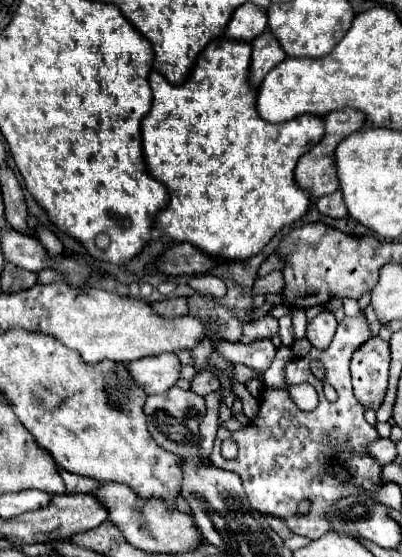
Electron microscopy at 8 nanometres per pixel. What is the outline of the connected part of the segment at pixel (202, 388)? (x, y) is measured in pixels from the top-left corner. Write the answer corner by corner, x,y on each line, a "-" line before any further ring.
198,372
196,378
192,380
192,388
190,390
200,394
200,396
206,396
210,392
222,390
222,384
220,384
220,380
212,372

